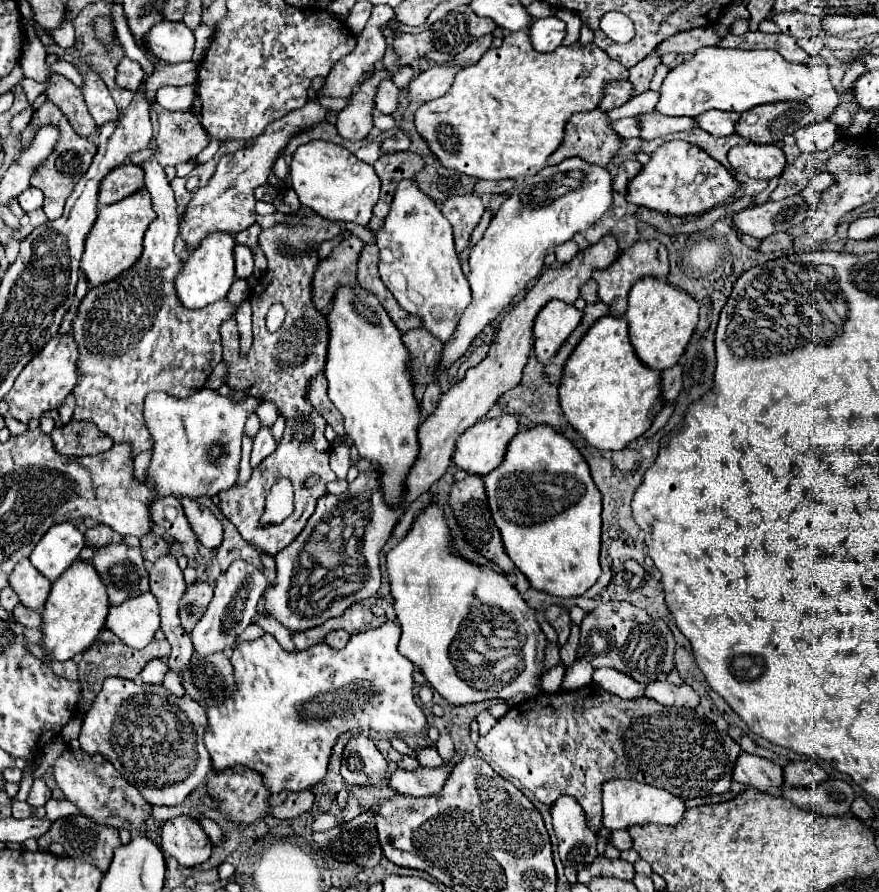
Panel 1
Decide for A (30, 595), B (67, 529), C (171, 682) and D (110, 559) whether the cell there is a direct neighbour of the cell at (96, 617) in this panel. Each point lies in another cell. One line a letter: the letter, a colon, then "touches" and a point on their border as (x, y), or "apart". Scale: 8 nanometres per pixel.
A: touches (48, 596)
B: touches (65, 570)
C: apart
D: touches (102, 582)

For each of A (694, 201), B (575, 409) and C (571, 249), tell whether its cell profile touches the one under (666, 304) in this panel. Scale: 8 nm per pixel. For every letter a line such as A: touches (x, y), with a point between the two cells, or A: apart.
A: apart
B: touches (634, 348)
C: apart

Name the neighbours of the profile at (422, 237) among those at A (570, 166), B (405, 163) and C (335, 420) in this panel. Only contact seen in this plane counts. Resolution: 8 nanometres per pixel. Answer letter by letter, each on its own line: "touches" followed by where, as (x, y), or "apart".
A: touches (463, 310)
B: touches (393, 197)
C: apart

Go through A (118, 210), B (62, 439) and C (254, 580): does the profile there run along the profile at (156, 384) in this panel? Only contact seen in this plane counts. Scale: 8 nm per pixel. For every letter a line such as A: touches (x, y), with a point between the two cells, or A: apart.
A: touches (142, 243)
B: touches (96, 426)
C: apart

